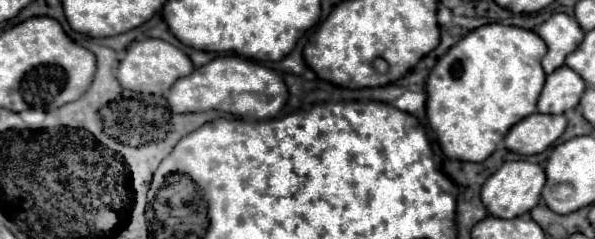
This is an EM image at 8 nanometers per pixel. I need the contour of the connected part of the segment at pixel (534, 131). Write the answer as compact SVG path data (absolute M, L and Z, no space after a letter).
M533 113L527 119L521 119L505 135L505 147L519 155L543 153L553 145L567 127L565 115L543 115Z

